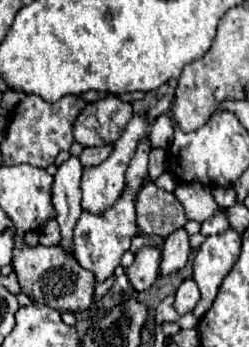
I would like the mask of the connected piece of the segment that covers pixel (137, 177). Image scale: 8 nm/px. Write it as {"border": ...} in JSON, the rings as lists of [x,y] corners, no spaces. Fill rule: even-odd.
{"border":[[[143,137],[137,143],[135,155],[131,157],[131,163],[127,167],[127,173],[125,173],[127,187],[125,187],[121,199],[101,215],[93,215],[93,213],[83,211],[81,219],[77,221],[77,227],[75,227],[75,233],[73,233],[73,255],[83,269],[87,269],[95,275],[97,283],[103,283],[105,279],[113,277],[115,267],[121,263],[123,253],[131,245],[131,239],[137,235],[135,193],[141,189],[143,181],[147,179],[147,155],[149,155],[149,151],[151,151],[151,141],[149,141],[149,137]]]}

